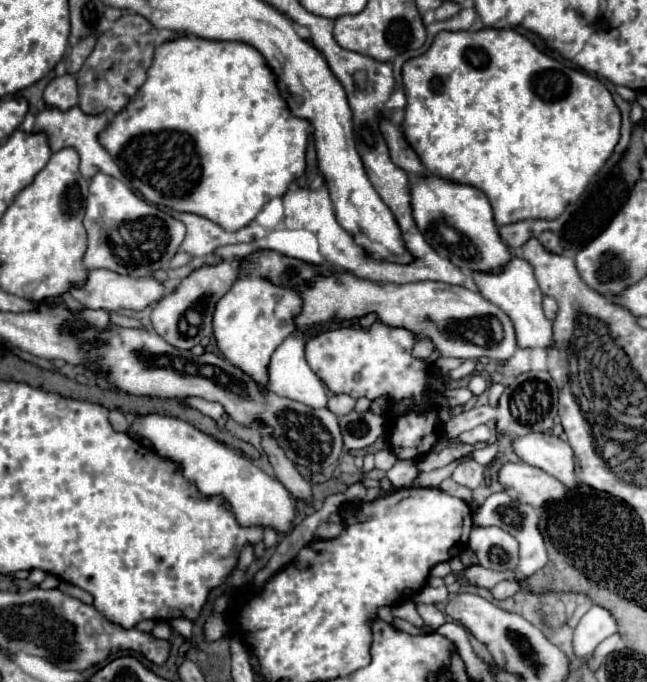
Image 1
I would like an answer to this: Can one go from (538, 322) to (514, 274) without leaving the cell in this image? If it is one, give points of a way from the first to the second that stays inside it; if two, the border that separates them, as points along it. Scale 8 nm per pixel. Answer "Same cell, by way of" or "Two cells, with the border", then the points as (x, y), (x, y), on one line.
Same cell, by way of (524, 298)

